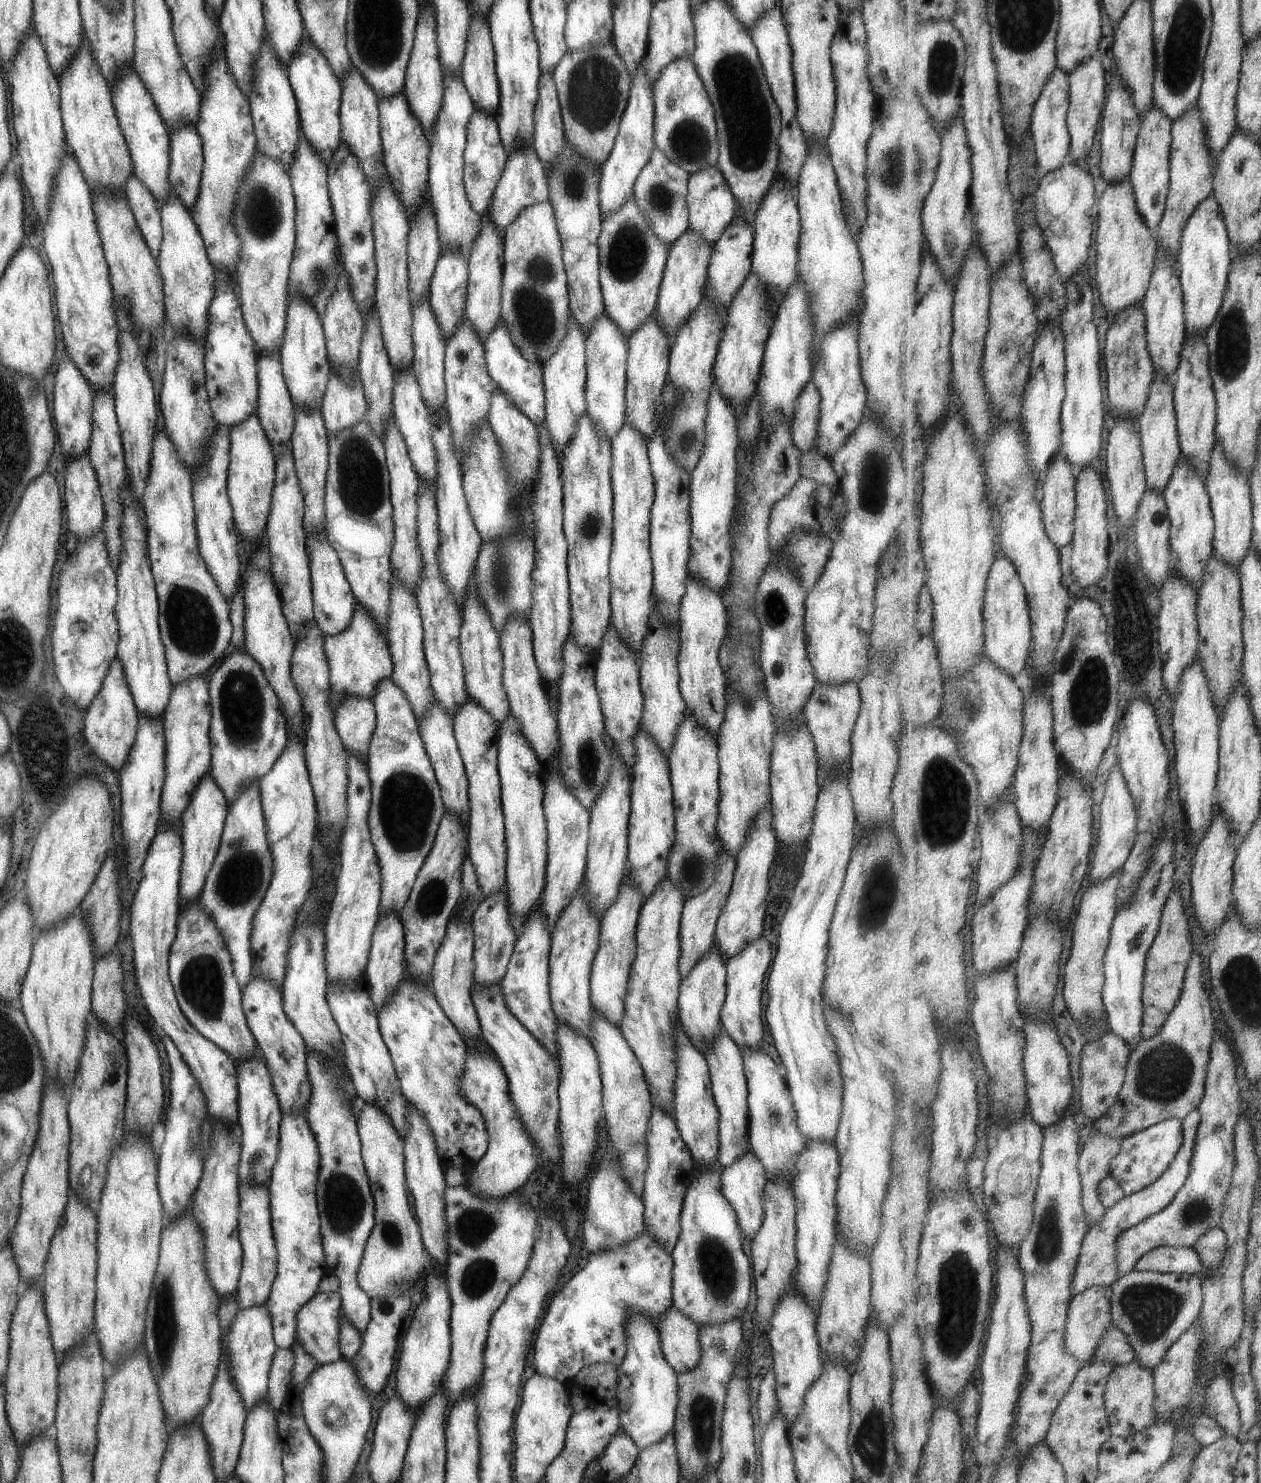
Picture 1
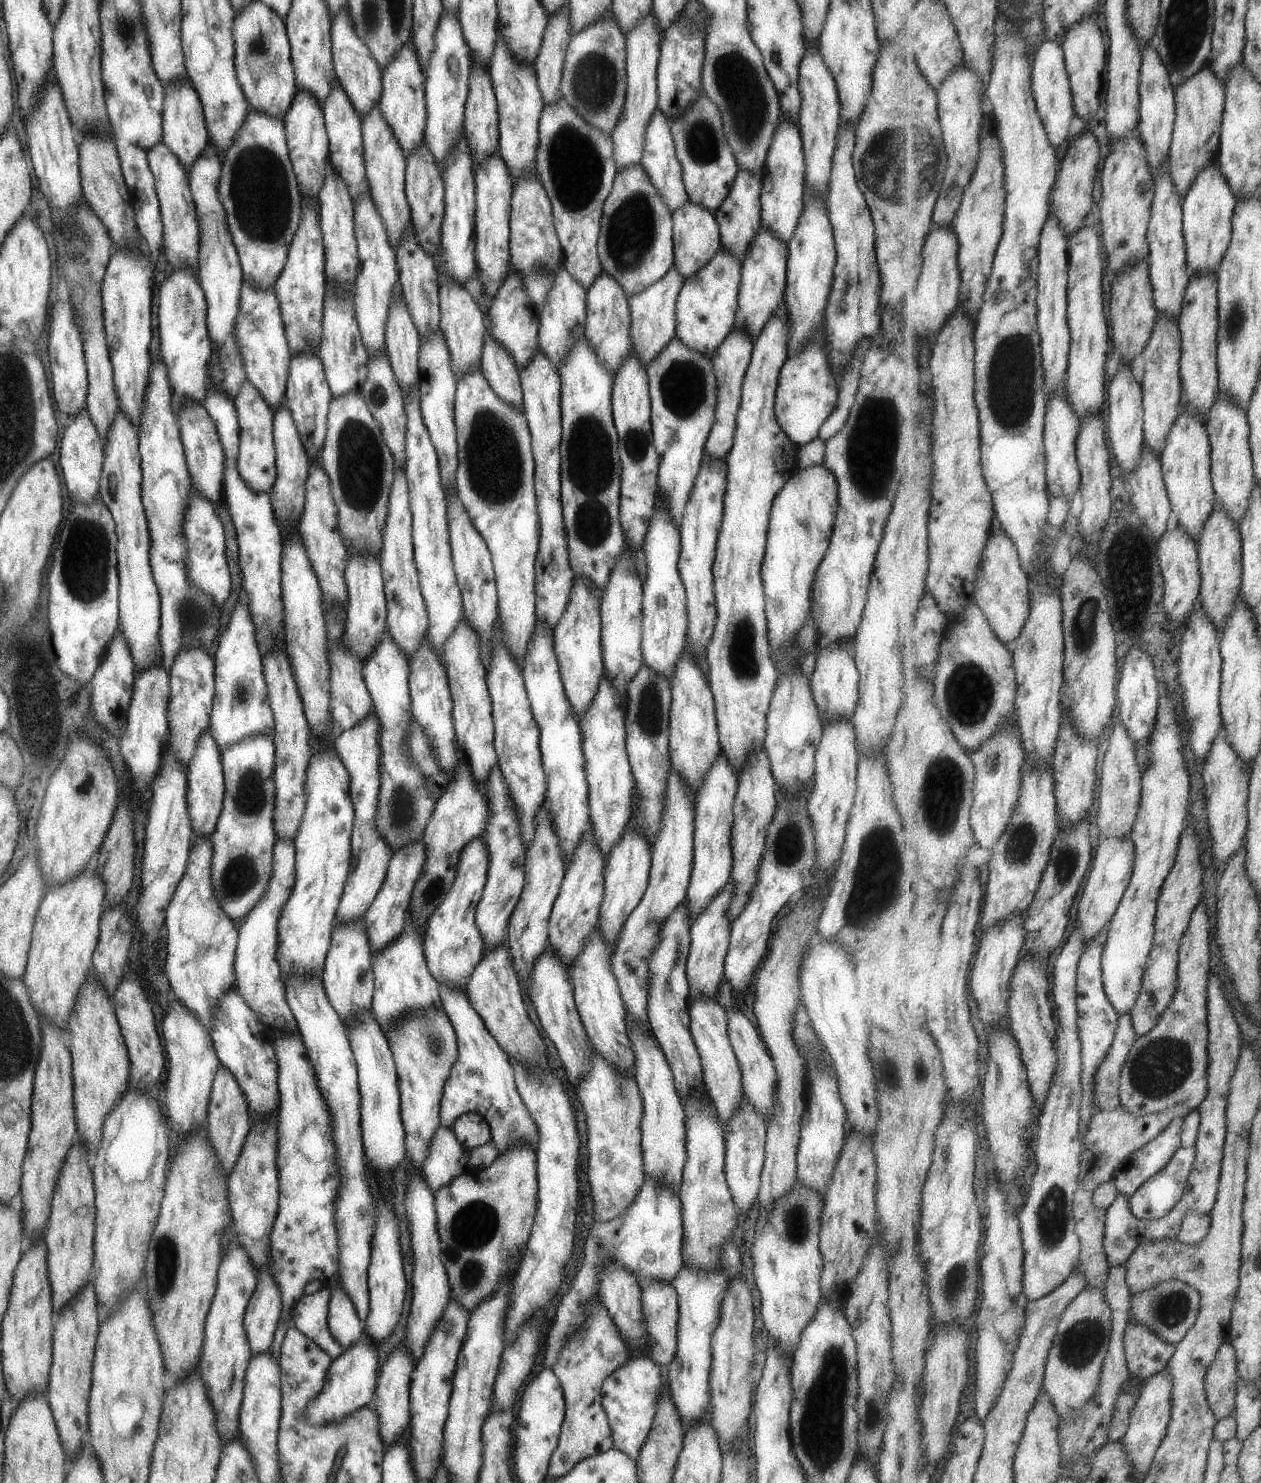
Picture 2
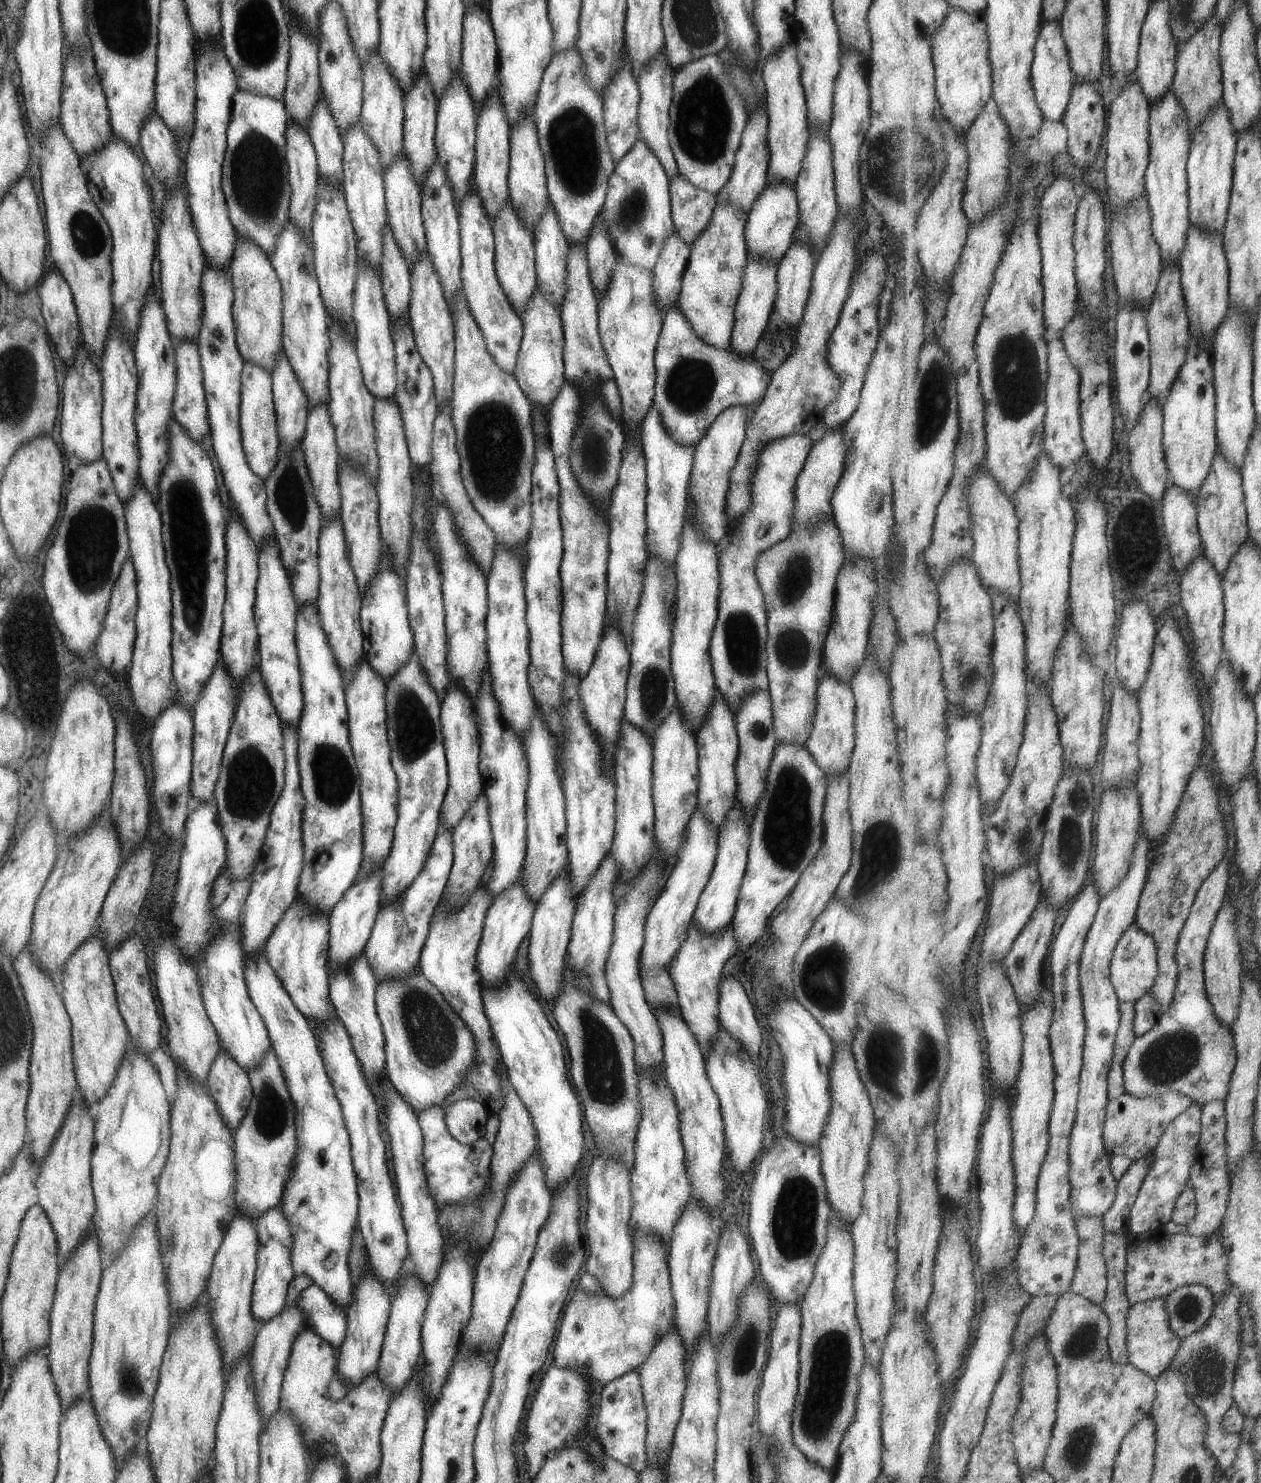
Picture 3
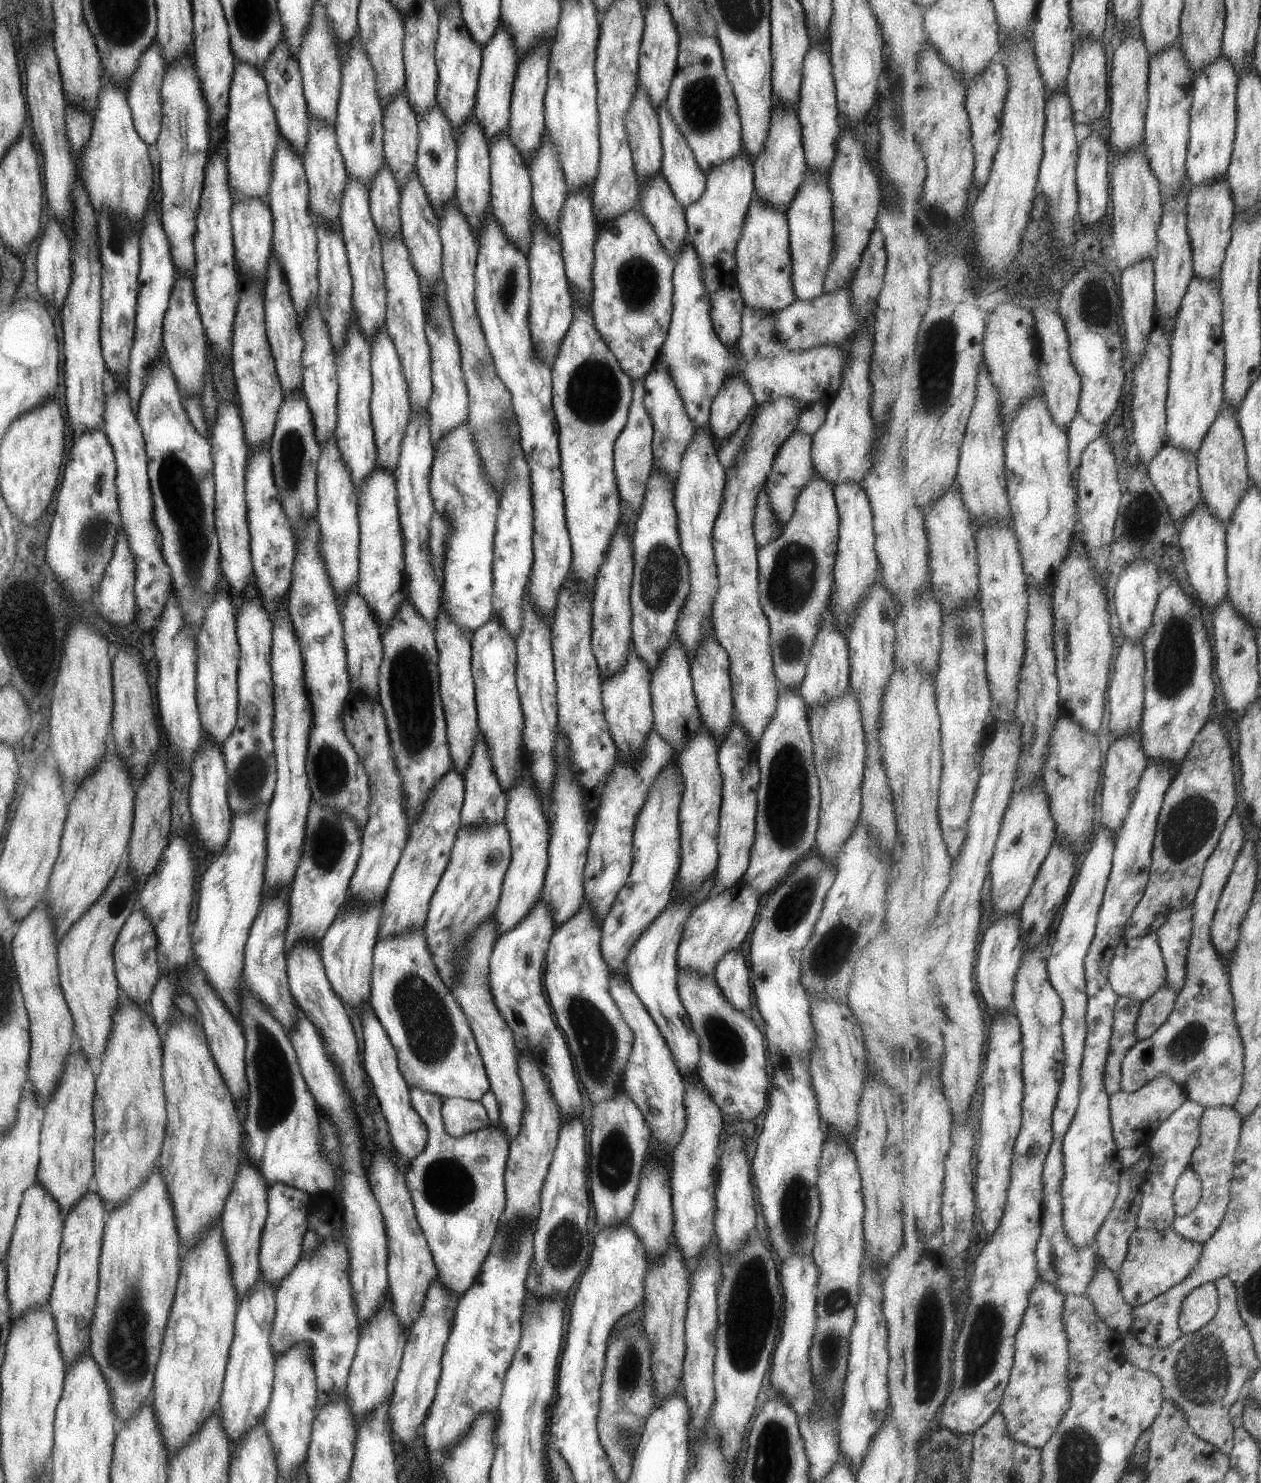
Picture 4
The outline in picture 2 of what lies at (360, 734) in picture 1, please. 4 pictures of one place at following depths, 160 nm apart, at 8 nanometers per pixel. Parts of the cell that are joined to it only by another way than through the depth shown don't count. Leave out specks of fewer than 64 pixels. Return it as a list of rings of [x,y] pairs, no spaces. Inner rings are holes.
[[[344,606],[337,609],[325,607],[324,621],[326,624],[326,643],[328,644],[328,663],[330,666],[328,678],[330,682],[329,714],[337,724],[340,724],[343,730],[347,730],[355,726],[355,723],[361,722],[367,714],[372,712],[372,700],[363,682],[361,662],[351,653],[345,651],[338,642],[344,627],[344,610]]]

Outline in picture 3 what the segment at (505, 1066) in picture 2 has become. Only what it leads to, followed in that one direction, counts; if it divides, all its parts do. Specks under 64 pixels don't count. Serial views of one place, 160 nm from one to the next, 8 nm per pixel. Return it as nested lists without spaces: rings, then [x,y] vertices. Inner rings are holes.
[[[492,860],[482,874],[482,881],[471,893],[462,907],[447,909],[442,899],[434,908],[428,935],[419,953],[418,972],[429,984],[442,994],[443,1000],[455,1011],[460,1021],[469,1029],[474,1044],[474,1065],[468,1070],[466,1077],[442,1100],[441,1111],[448,1113],[452,1107],[465,1099],[480,1102],[489,1113],[497,1114],[502,1107],[502,1086],[496,1067],[500,1062],[497,1043],[492,1037],[489,1021],[482,1007],[482,986],[475,968],[476,948],[483,928],[483,921],[492,903],[493,897],[486,890],[486,882],[492,871]]]

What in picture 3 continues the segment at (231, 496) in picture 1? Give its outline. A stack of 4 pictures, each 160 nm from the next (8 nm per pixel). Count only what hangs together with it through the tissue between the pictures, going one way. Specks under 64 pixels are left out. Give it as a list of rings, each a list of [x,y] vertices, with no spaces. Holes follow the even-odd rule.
[[[245,361],[240,370],[240,403],[238,423],[243,454],[253,474],[261,480],[267,478],[278,459],[278,434],[272,399],[270,374],[250,362]]]

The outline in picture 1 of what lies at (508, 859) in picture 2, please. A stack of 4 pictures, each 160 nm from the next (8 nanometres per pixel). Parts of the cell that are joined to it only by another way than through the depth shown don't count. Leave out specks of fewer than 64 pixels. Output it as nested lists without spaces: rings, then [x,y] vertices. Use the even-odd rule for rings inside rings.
[[[504,886],[501,891],[497,893],[490,894],[487,898],[477,905],[477,908],[473,911],[472,921],[470,922],[472,933],[473,933],[473,982],[478,987],[488,987],[495,985],[506,973],[506,966],[508,965],[508,960],[510,959],[510,954],[512,953],[514,942],[516,941],[516,936],[514,935],[514,930],[511,928],[510,922],[508,921],[507,912],[507,901],[506,894],[504,893]]]

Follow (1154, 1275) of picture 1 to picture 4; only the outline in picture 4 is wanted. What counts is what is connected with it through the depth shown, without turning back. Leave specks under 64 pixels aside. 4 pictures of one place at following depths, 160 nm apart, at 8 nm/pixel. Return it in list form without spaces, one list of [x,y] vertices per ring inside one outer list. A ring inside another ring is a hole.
[[[1205,1283],[1194,1288],[1184,1300],[1180,1327],[1191,1334],[1206,1327],[1219,1310],[1219,1293],[1216,1283]]]

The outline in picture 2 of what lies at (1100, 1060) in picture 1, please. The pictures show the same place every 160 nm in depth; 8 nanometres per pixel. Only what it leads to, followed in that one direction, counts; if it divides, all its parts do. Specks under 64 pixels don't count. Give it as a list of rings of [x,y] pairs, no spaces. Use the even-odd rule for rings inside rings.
[[[1121,1014],[1113,1044],[1094,1076],[1094,1097],[1099,1109],[1112,1111],[1122,1106],[1120,1099],[1122,1068],[1138,1037],[1132,1015]]]

